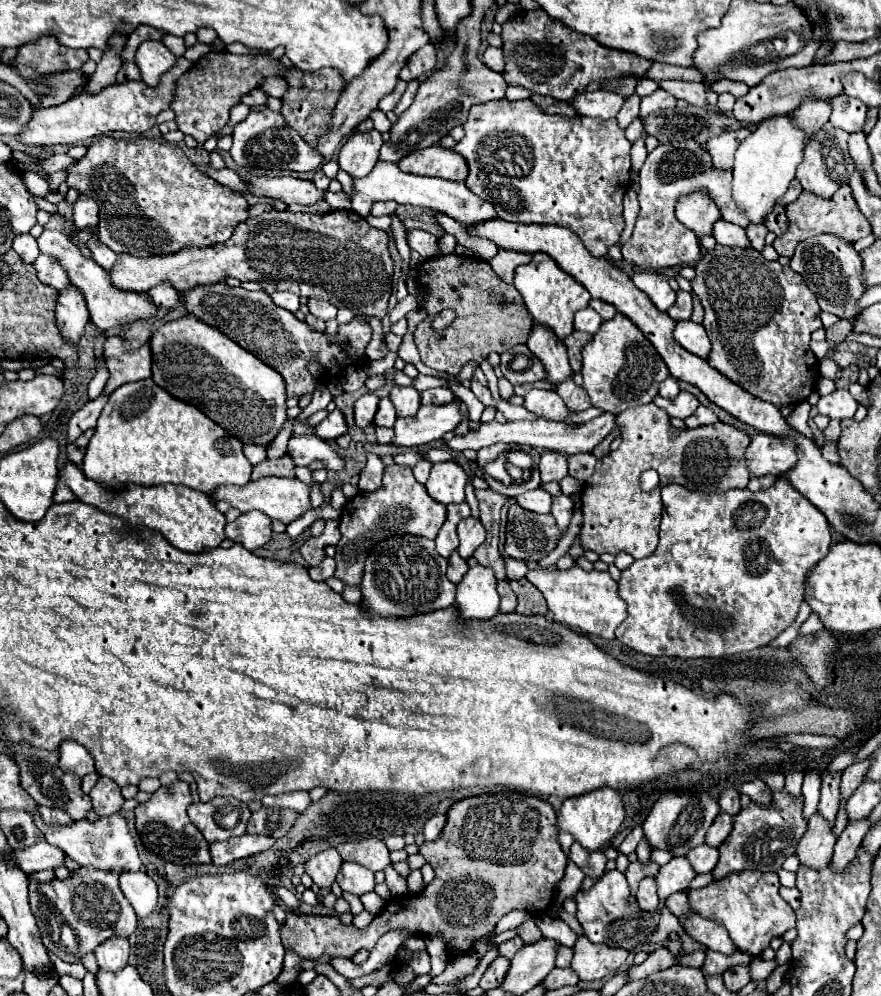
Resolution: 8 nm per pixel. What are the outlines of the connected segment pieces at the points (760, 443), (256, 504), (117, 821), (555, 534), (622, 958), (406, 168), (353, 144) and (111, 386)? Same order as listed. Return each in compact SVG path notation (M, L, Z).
M756 434L746 448L746 464L752 476L782 476L796 464L794 440Z
M268 476L264 480L248 482L246 486L218 486L212 492L214 500L226 500L240 512L250 512L250 510L260 510L272 520L280 520L284 524L290 524L292 520L300 518L308 508L310 508L310 488L302 484L300 480L288 480L288 478L276 478Z
M36 812L36 824L44 832L46 842L62 848L80 866L90 866L96 870L116 870L120 874L128 872L128 870L140 870L140 866L142 866L136 846L134 846L134 840L128 832L126 820L118 814L104 816L96 824L92 824L88 820L80 820L80 822L74 822L72 826L56 826L54 828L54 826L44 826L44 822L40 820L40 814Z
M512 504L506 526L506 554L516 560L542 560L560 540L560 530L550 514L536 514Z
M580 936L574 944L574 958L572 970L578 974L580 980L600 980L610 974L620 972L620 968L628 960L628 950L624 948L610 948L606 944L594 944L586 936Z
M430 146L426 150L416 150L398 162L402 172L418 176L438 176L444 180L466 182L468 164L464 156L442 146Z
M378 130L352 134L338 152L340 168L350 176L366 176L378 162L382 144L384 142Z
M108 336L104 342L104 356L108 356L110 378L106 382L104 394L110 396L118 386L144 380L152 376L152 350L150 342L142 344L136 350L126 350L126 344L120 336Z

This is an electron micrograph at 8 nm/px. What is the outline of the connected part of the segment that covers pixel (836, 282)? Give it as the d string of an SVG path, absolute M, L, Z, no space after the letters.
M820 234L814 238L808 238L798 244L790 268L800 272L808 284L808 288L816 294L818 304L824 312L832 312L840 318L854 320L856 314L860 312L856 302L864 294L864 286L860 284L860 256L854 250L854 244L838 238L834 234Z

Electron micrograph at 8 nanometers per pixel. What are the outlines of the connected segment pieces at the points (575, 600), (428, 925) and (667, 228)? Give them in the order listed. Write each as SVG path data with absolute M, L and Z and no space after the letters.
M572 566L570 570L532 568L528 570L526 578L544 594L550 618L554 622L566 624L570 628L580 628L584 634L614 640L614 630L626 618L626 602L618 596L616 582L610 578L608 572L586 572L580 566Z
M506 792L506 794L484 794L476 798L466 798L456 802L448 810L448 822L442 834L434 842L424 842L420 846L420 854L434 868L434 880L424 886L420 894L408 894L406 898L390 898L384 910L374 916L372 924L364 930L358 930L354 924L342 924L338 916L312 916L286 912L286 922L280 926L282 944L286 950L296 952L302 960L318 960L328 954L330 958L352 958L358 950L372 950L378 936L390 930L406 930L414 936L438 936L442 938L446 950L452 956L462 956L470 952L474 942L486 934L490 934L496 922L512 910L532 912L540 916L548 910L554 900L556 884L562 880L568 858L558 844L556 832L556 812L552 806L540 798Z
M696 140L658 144L648 154L646 164L640 170L640 192L638 192L640 214L630 242L622 246L624 260L652 272L674 266L680 268L694 266L701 256L699 239L694 232L688 232L684 224L680 224L674 216L674 208L680 196L688 196L694 192L708 194L716 202L724 220L746 228L748 220L744 220L744 216L740 216L740 212L736 212L736 206L732 204L730 182L732 182L732 172L714 168L710 152L702 148Z

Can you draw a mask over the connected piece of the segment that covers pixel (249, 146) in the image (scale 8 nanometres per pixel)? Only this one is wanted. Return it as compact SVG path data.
M252 110L240 124L234 126L232 132L232 160L244 170L294 170L294 172L308 172L316 170L322 164L322 156L312 152L312 148L284 124L280 112L272 110Z

